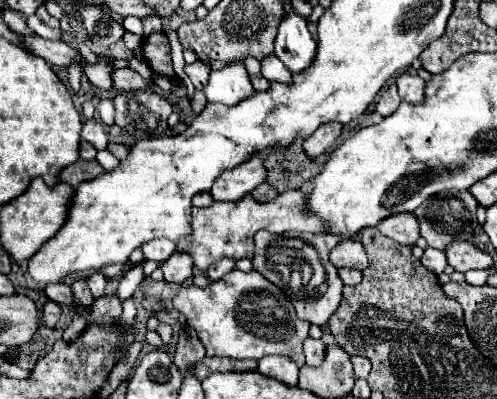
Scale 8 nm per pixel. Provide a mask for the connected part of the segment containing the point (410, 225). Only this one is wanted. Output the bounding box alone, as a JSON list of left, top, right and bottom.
[376,214,420,246]

